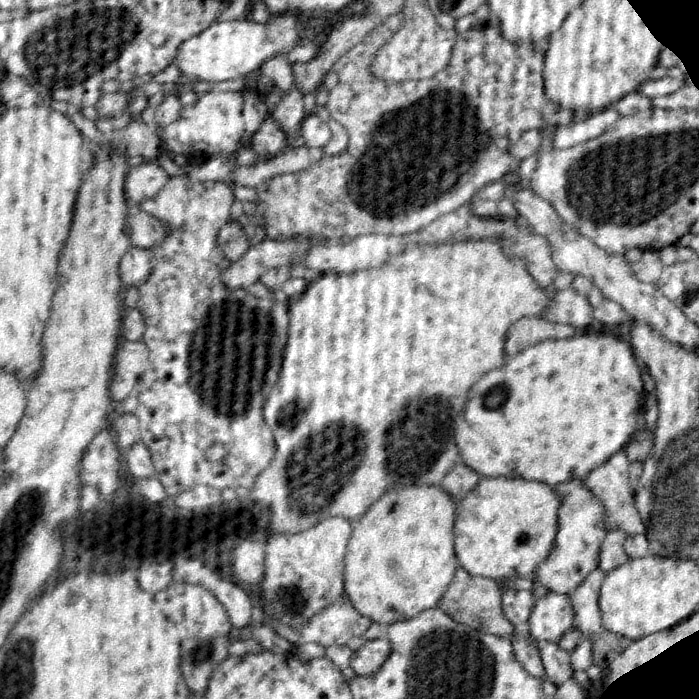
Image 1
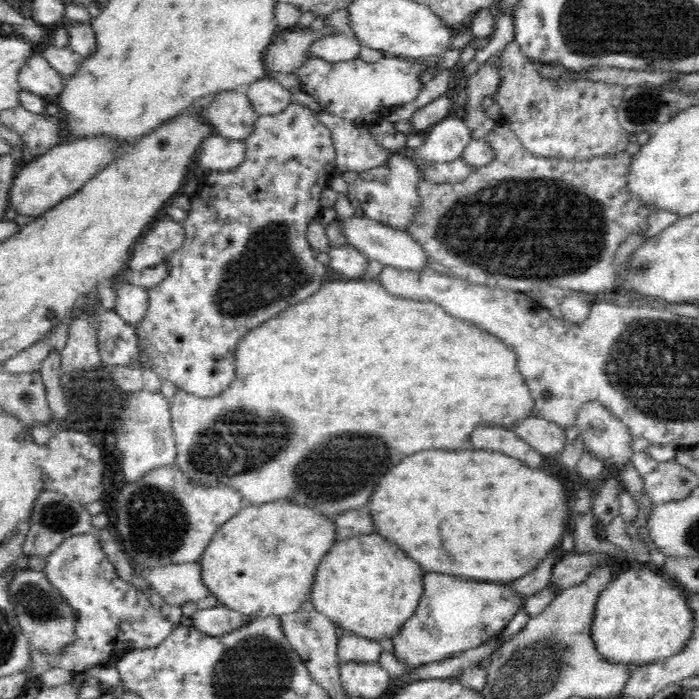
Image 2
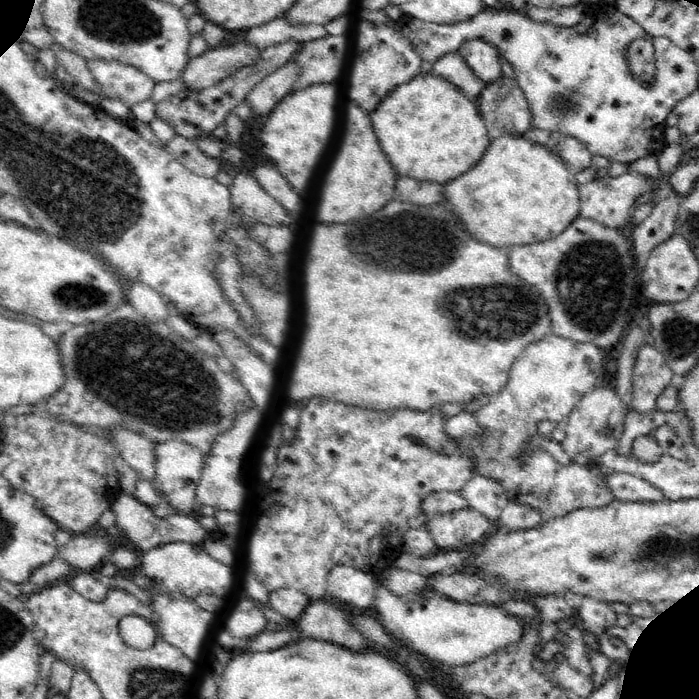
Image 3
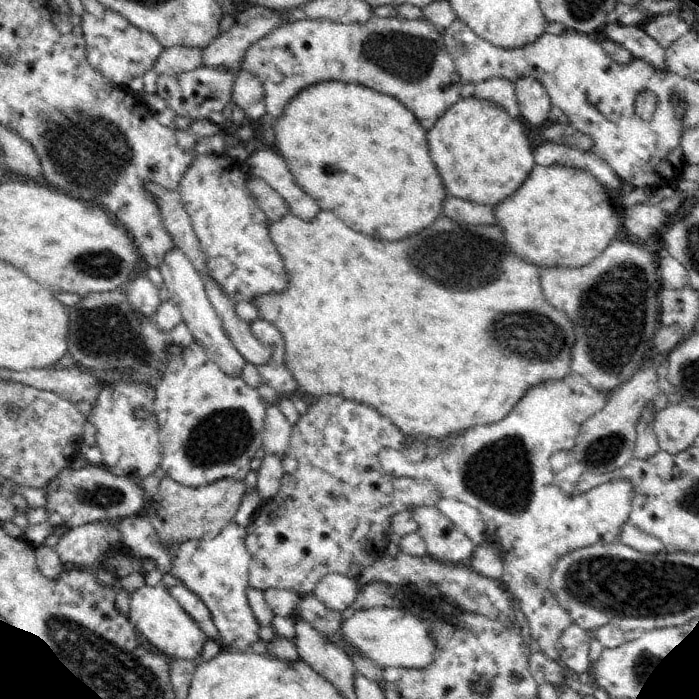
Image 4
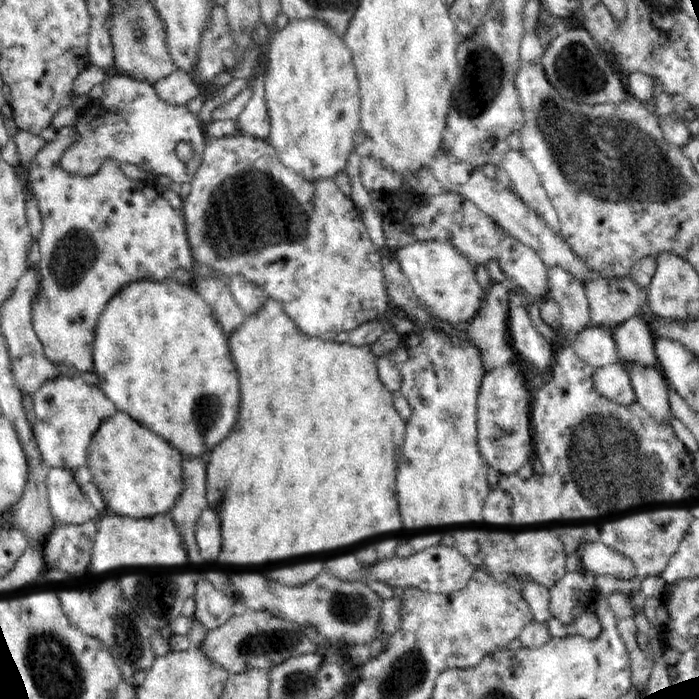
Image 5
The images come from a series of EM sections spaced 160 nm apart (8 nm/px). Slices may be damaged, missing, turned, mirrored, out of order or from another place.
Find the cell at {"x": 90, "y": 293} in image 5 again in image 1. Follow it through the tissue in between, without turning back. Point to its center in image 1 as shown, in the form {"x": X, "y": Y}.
{"x": 575, "y": 557}

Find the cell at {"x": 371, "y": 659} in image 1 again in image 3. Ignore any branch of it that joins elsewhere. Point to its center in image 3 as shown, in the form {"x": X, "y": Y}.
{"x": 574, "y": 155}

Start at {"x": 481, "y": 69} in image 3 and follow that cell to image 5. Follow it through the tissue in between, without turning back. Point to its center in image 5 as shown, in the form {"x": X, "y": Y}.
{"x": 68, "y": 504}

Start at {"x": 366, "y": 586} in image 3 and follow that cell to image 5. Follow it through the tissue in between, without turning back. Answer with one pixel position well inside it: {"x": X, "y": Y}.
{"x": 611, "y": 382}

